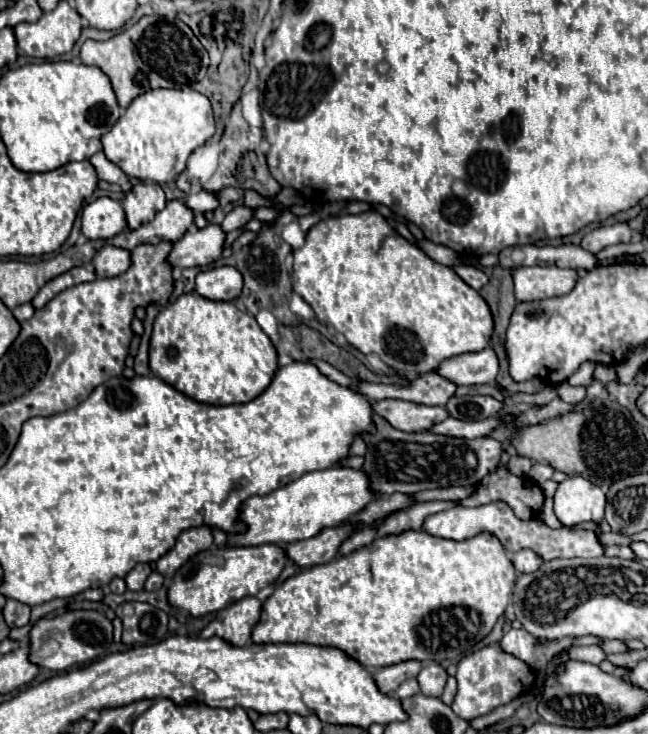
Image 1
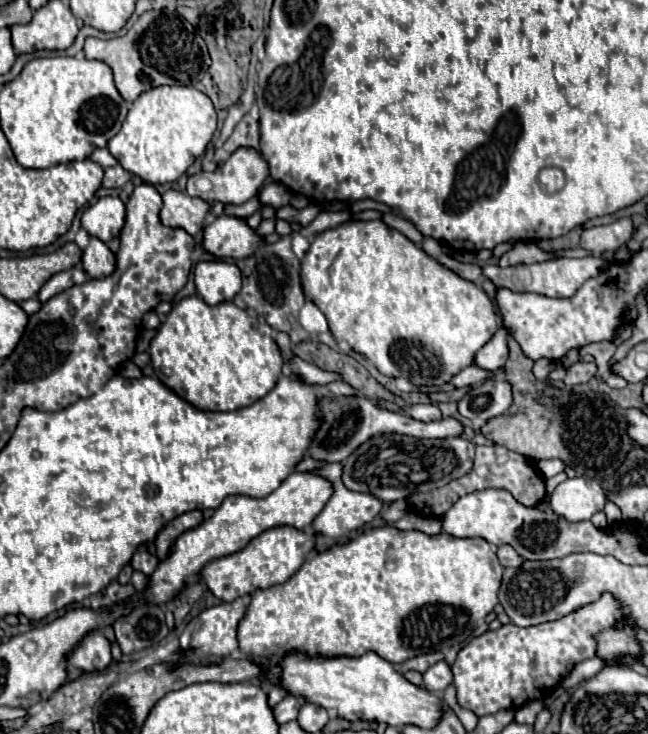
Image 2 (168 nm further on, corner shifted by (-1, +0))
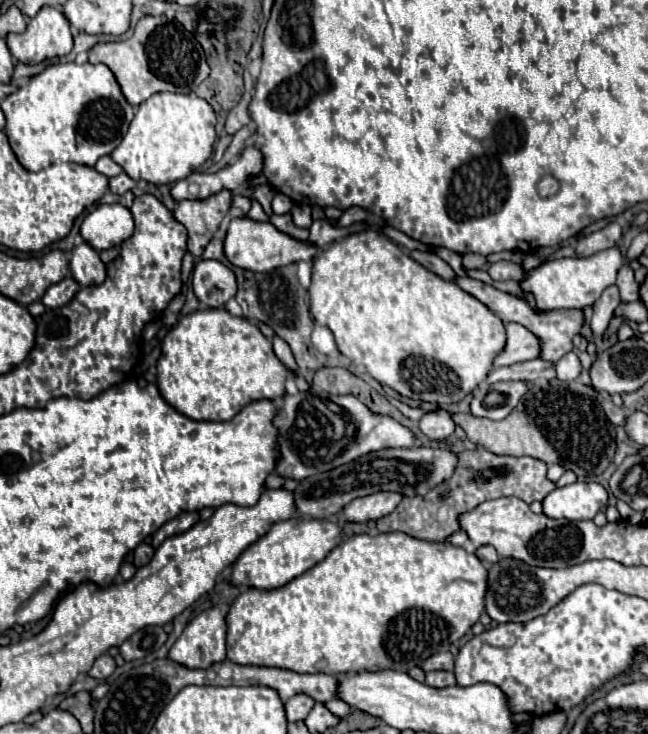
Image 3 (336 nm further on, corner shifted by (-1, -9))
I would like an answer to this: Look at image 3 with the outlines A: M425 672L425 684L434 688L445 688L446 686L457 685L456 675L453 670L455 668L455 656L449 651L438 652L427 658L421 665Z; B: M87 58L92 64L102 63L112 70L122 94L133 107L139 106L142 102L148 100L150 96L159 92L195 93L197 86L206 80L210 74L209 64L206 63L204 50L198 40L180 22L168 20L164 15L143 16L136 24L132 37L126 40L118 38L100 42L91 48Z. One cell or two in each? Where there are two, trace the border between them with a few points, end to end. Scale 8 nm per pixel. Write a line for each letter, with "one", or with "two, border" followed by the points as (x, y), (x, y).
A: two, border (452, 671), (439, 669), (425, 673)
B: one

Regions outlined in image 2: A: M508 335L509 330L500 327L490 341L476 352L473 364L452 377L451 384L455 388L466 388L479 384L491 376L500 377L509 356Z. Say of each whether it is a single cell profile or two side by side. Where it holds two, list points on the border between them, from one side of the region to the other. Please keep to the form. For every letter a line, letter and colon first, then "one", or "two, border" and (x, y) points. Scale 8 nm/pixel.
A: two, border (473, 364), (491, 371), (502, 368)

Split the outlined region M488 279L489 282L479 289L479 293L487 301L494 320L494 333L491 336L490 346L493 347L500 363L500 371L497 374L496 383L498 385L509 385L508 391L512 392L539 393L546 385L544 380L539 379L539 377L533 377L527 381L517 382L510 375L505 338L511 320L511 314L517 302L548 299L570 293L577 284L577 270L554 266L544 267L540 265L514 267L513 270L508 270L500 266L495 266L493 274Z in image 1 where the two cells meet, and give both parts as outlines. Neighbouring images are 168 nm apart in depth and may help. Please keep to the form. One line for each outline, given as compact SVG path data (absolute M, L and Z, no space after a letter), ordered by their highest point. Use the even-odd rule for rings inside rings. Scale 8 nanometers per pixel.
M540 265L511 270L517 302L548 299L570 293L577 284L577 270Z
M495 266L493 274L488 277L489 282L479 289L481 297L485 298L490 307L494 320L494 333L491 336L490 346L499 358L500 371L496 377L498 385L509 385L512 392L526 392L535 394L541 391L546 383L539 377L529 378L527 381L517 382L513 380L509 371L508 355L506 353L505 338L507 328L511 320L511 314L517 300L514 296L513 278L510 276L511 270L500 266Z

